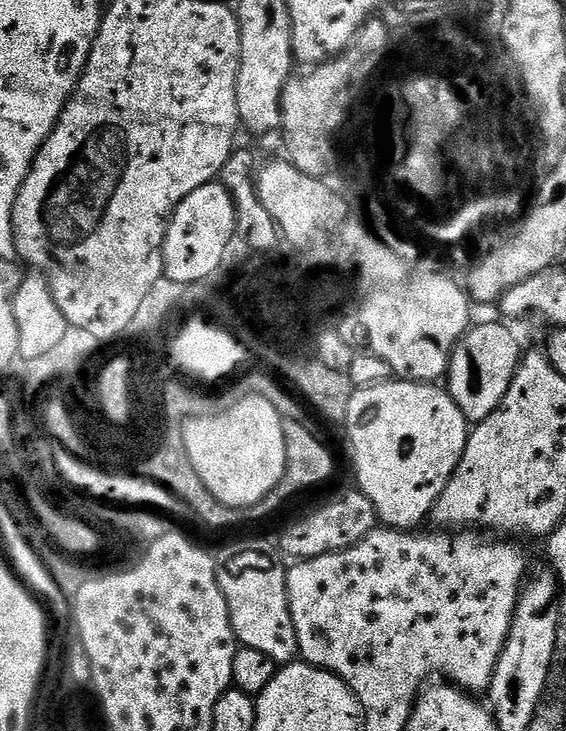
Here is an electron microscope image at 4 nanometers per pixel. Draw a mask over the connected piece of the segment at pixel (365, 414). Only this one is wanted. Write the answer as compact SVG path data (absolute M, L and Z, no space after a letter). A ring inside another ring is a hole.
M393 378L389 380L388 383L379 384L378 386L356 388L350 398L350 410L343 422L343 427L345 429L348 428L348 452L352 455L352 468L356 471L355 487L359 489L359 491L364 492L366 498L370 498L370 502L376 511L377 521L386 528L394 528L397 530L419 529L421 525L423 525L420 523L422 523L423 520L427 521L429 519L432 507L438 502L442 490L446 490L446 482L450 482L450 478L454 474L454 470L466 450L470 421L464 417L462 410L458 410L458 406L454 402L452 395L443 387L437 386L432 382L417 382L415 380L401 380L399 378Z

